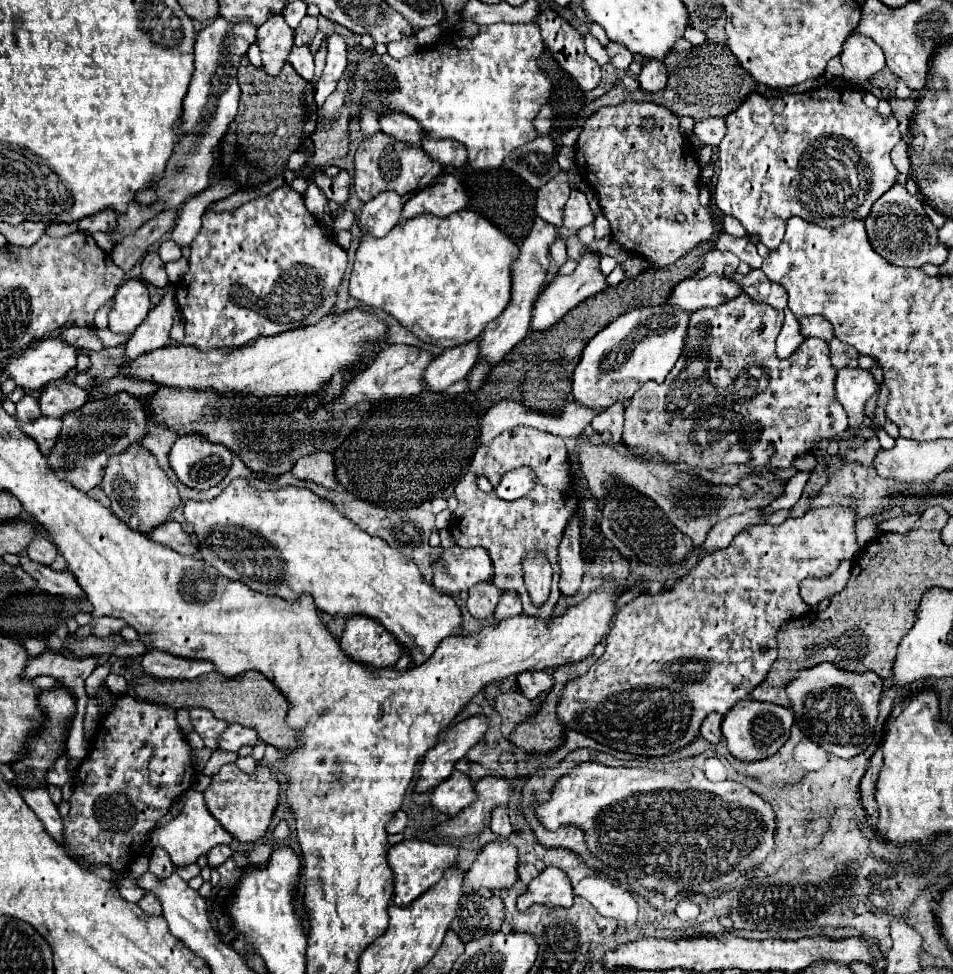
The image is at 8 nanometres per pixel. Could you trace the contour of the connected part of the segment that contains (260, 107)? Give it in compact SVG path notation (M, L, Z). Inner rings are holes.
M243 56L239 64L239 84L239 112L219 144L221 162L227 176L235 174L239 186L255 188L277 178L285 170L289 154L297 152L301 142L313 134L317 126L317 104L313 86L301 80L291 64L285 64L279 76L269 76L261 68L251 66L247 56Z

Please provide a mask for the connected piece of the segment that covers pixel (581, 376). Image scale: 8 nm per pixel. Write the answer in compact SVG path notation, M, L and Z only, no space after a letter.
M669 304L635 308L621 314L585 346L581 362L573 372L575 400L601 412L615 402L629 402L641 384L649 380L661 384L683 352L689 316L691 312L681 312L681 308L673 308Z

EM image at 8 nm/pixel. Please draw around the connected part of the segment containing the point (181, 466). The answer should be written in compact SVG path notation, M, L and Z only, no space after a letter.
M193 434L179 436L169 452L169 464L179 482L195 490L219 484L231 468L231 458L233 454L225 446Z

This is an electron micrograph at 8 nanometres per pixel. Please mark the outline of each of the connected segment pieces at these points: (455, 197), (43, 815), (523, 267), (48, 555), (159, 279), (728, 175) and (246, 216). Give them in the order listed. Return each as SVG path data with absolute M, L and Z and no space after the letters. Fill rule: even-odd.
M443 174L439 182L429 184L427 188L415 192L403 212L401 218L415 218L419 214L435 214L435 216L449 216L451 212L463 210L469 206L469 196L465 192L463 180L455 174Z
M37 786L37 788L23 788L21 796L25 804L37 814L37 818L45 824L45 830L49 832L51 838L55 838L59 844L63 844L63 820L55 808L55 804L49 798L47 786Z
M541 218L535 220L533 228L531 228L531 234L525 238L523 246L521 246L521 256L519 260L515 262L515 268L513 268L513 294L511 294L511 302L509 306L501 312L499 318L495 318L493 322L489 322L485 326L485 330L479 334L477 342L479 342L479 360L477 364L473 366L473 370L467 374L467 382L469 382L469 390L475 392L479 390L495 364L499 364L505 354L517 344L521 342L527 332L529 332L529 322L531 322L531 310L533 310L533 302L535 298L539 296L537 292L541 292L547 284L547 268L549 268L549 246L557 240L557 228Z
M37 534L37 536L31 540L31 544L27 546L27 556L29 556L33 562L39 562L39 564L49 566L49 564L55 560L57 550L55 550L55 546L53 546L45 536Z
M147 254L145 256L145 260L143 260L143 264L141 264L141 272L143 272L143 280L145 282L149 282L149 284L153 284L153 286L159 286L159 288L163 288L163 286L167 286L167 274L165 274L165 268L163 268L165 264L163 264L163 260L159 258L159 254Z
M825 86L805 94L785 94L765 98L749 96L727 118L727 134L719 148L719 176L715 184L715 204L723 214L735 216L747 234L757 234L761 242L775 250L791 216L799 216L823 228L835 228L849 220L865 220L873 202L887 192L897 178L891 164L891 150L901 140L897 120L879 116L863 104L863 94L851 86Z
M281 186L281 188L273 190L271 194L255 198L253 202L247 202L241 208L231 210L231 212L227 212L227 210L225 212L207 210L203 214L203 228L197 234L197 238L191 242L189 272L179 280L179 288L175 288L175 300L177 300L177 306L181 310L181 314L183 314L183 320L185 320L183 344L197 346L199 350L235 348L235 346L243 346L243 344L247 344L251 340L257 340L259 336L277 336L277 334L283 334L283 332L289 332L289 330L297 330L297 328L315 324L325 314L329 314L333 310L333 306L337 302L337 290L339 290L345 268L347 268L347 252L327 236L327 232L321 228L321 224L307 212L307 208L303 204L303 196L299 192L295 192L295 190L291 190L289 186Z

